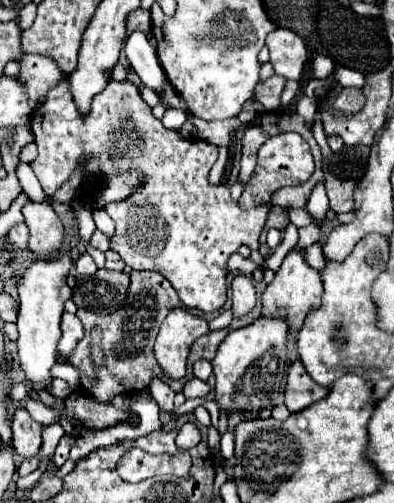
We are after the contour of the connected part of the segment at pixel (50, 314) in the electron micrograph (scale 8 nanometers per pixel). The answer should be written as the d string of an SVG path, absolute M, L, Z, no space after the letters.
M61 254L51 260L37 260L33 262L25 274L19 278L17 290L19 290L19 316L17 316L17 328L19 328L19 362L25 370L25 376L31 384L45 384L51 388L51 368L57 362L57 344L61 340L61 314L63 304L71 298L71 288L67 286L67 276L71 268L71 256Z

